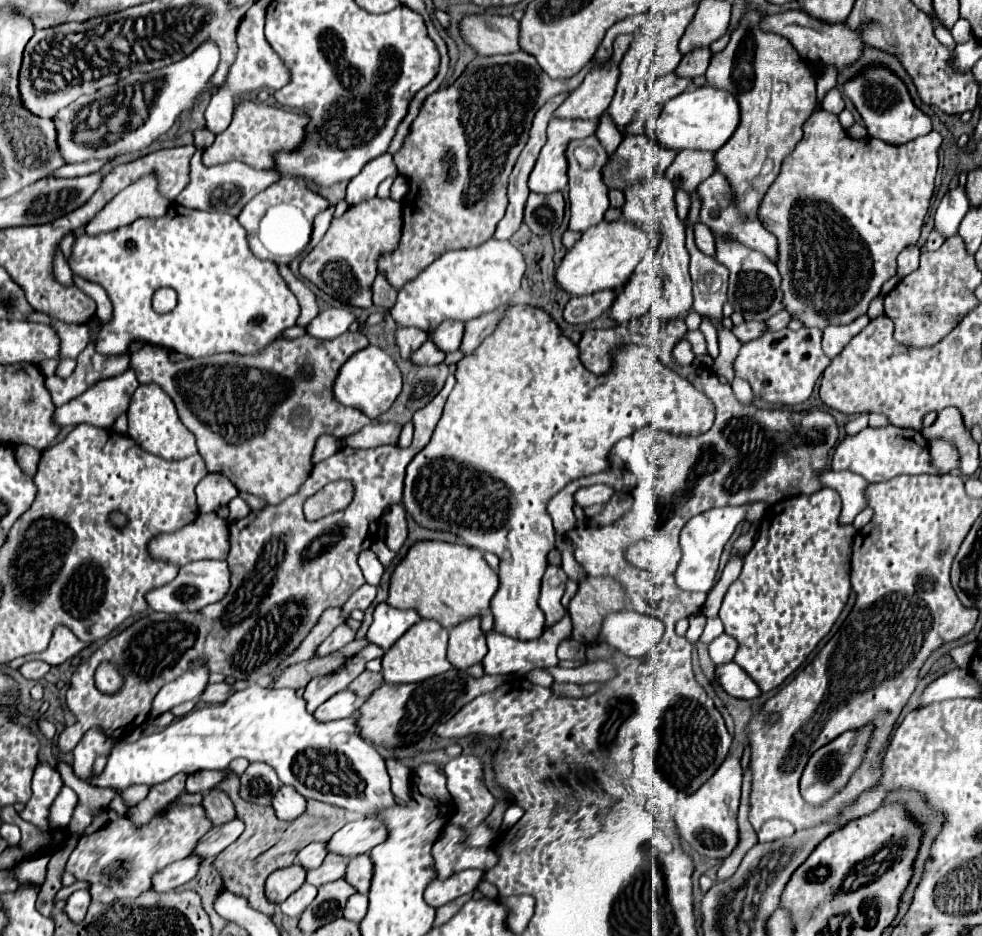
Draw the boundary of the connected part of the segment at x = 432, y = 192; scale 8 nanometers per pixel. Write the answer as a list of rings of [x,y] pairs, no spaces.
[[[522,50],[514,54],[498,54],[488,58],[478,56],[466,66],[466,70],[454,84],[440,88],[422,102],[420,114],[412,122],[402,148],[394,154],[398,174],[408,180],[410,190],[402,200],[402,236],[398,248],[378,258],[378,270],[386,276],[392,288],[400,290],[434,260],[438,260],[444,252],[480,246],[482,242],[494,236],[496,226],[508,206],[508,178],[526,144],[534,114],[540,110],[540,106],[546,104],[548,98],[560,92],[572,92],[580,86],[580,82],[592,68],[606,65],[608,61],[603,64],[590,63],[591,65],[587,64],[576,76],[568,80],[552,80],[538,66],[534,56]]]

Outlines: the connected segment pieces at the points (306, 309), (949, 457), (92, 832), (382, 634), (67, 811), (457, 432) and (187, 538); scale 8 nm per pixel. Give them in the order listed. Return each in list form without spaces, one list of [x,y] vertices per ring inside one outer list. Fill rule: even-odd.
[[[280,266],[280,274],[282,274],[282,278],[286,280],[286,284],[288,284],[288,288],[294,292],[294,296],[298,298],[298,302],[300,302],[300,316],[298,316],[298,326],[306,326],[312,318],[316,318],[316,314],[318,314],[318,304],[316,304],[316,296],[312,294],[312,290],[310,288],[306,288],[306,284],[302,284],[292,272],[290,272],[290,268],[288,266]]]
[[[932,440],[930,442],[930,458],[932,458],[934,468],[940,474],[948,474],[950,470],[958,468],[958,452],[954,450],[954,446],[950,442]]]
[[[172,802],[166,816],[156,816],[144,828],[136,828],[128,818],[106,810],[102,818],[94,818],[84,830],[78,846],[70,854],[66,872],[78,880],[88,880],[92,900],[112,902],[114,898],[134,898],[150,890],[150,878],[164,866],[192,854],[196,842],[212,828],[202,806],[178,806]]]
[[[388,602],[376,604],[372,616],[374,620],[368,628],[366,638],[370,638],[370,643],[380,646],[385,653],[412,624],[420,620],[416,610],[392,608]]]
[[[64,786],[62,794],[58,794],[58,798],[54,800],[54,806],[50,812],[50,820],[54,822],[54,826],[66,828],[76,806],[78,806],[78,794],[72,788]]]
[[[512,304],[512,306],[508,306],[504,316],[502,316],[502,320],[500,320],[500,324],[496,326],[496,330],[474,350],[474,354],[470,354],[470,356],[466,356],[466,358],[462,358],[458,362],[458,370],[456,370],[454,376],[456,376],[456,386],[454,386],[454,390],[448,396],[448,402],[444,406],[444,414],[442,414],[440,422],[436,424],[436,430],[434,430],[430,442],[426,444],[426,448],[422,448],[418,452],[414,462],[410,462],[410,466],[406,468],[406,482],[404,482],[402,504],[412,514],[412,518],[416,522],[420,522],[422,526],[456,532],[464,540],[464,544],[474,546],[478,550],[494,552],[500,558],[500,570],[498,570],[500,588],[498,588],[498,592],[494,594],[494,598],[490,602],[490,608],[492,608],[492,614],[494,614],[494,628],[498,632],[508,634],[508,636],[518,638],[518,640],[534,640],[534,638],[542,635],[545,627],[545,616],[538,606],[538,598],[542,577],[548,566],[547,555],[555,547],[552,518],[546,512],[548,500],[552,496],[556,496],[572,480],[612,470],[614,462],[610,458],[610,452],[616,446],[616,442],[626,438],[626,436],[632,436],[638,428],[644,428],[644,426],[656,422],[656,418],[666,418],[666,426],[668,428],[662,426],[662,430],[666,430],[670,434],[678,434],[678,436],[680,434],[682,436],[704,434],[706,430],[710,430],[710,426],[714,422],[714,404],[700,390],[696,390],[690,382],[686,382],[684,378],[674,374],[672,368],[662,366],[658,362],[656,354],[650,348],[644,348],[644,346],[620,346],[614,352],[614,366],[612,366],[612,370],[606,376],[594,376],[594,374],[586,372],[586,368],[582,366],[582,362],[578,358],[576,344],[572,344],[572,340],[566,338],[560,332],[560,328],[552,320],[552,316],[548,312],[544,312],[542,308],[526,306],[526,304]]]
[[[200,514],[194,522],[190,522],[182,530],[156,536],[148,546],[150,546],[148,552],[152,554],[152,558],[164,560],[164,562],[170,562],[170,564],[176,564],[176,566],[186,566],[190,562],[206,560],[206,558],[224,560],[228,556],[228,552],[230,552],[228,524],[218,514]]]

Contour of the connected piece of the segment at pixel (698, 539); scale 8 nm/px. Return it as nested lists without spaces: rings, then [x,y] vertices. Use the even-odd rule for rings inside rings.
[[[752,502],[746,506],[738,506],[738,508],[710,508],[698,516],[694,516],[680,532],[682,558],[674,572],[676,586],[682,590],[690,590],[690,592],[708,592],[712,588],[712,582],[714,582],[714,576],[718,570],[718,560],[720,560],[722,548],[728,542],[728,538],[732,536],[738,522],[740,520],[760,522],[766,508],[768,506],[764,502]]]

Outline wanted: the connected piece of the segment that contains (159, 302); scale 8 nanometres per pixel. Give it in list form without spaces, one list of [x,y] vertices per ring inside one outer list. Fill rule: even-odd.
[[[160,288],[152,298],[152,307],[157,313],[167,313],[177,305],[177,294],[172,288]]]

